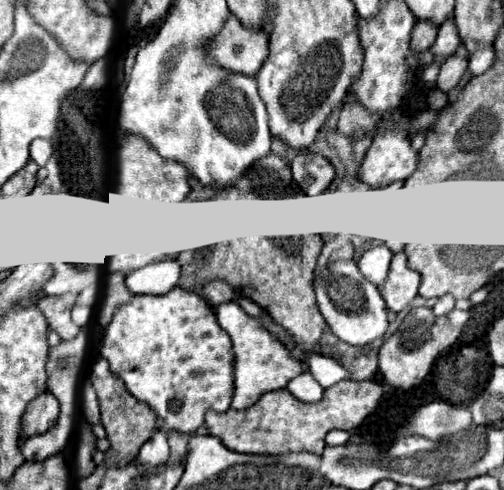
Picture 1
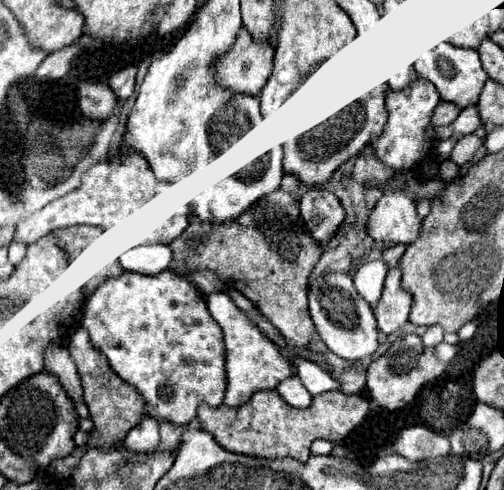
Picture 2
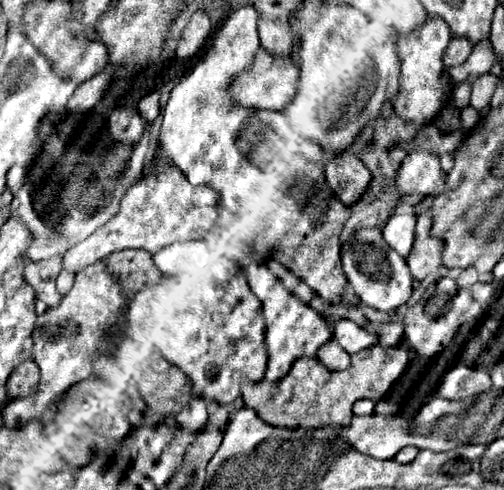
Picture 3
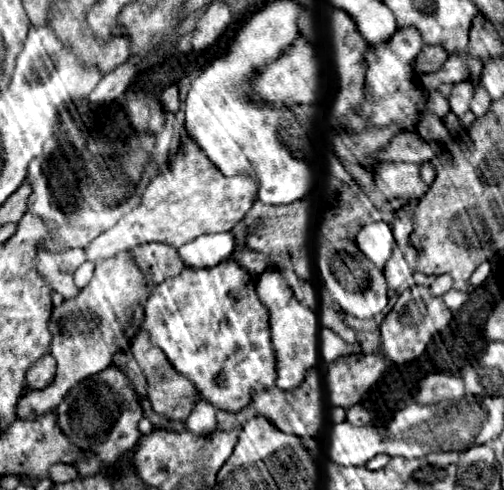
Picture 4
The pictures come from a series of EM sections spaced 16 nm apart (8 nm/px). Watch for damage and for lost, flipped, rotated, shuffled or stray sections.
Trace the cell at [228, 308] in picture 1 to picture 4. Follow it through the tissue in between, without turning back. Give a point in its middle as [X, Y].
[304, 340]

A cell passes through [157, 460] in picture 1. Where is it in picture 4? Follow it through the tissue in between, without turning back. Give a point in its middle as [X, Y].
[203, 421]

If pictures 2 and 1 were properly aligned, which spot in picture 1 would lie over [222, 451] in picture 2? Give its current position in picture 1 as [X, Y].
[232, 453]

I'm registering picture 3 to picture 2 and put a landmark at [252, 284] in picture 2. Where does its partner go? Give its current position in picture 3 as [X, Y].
[287, 250]

